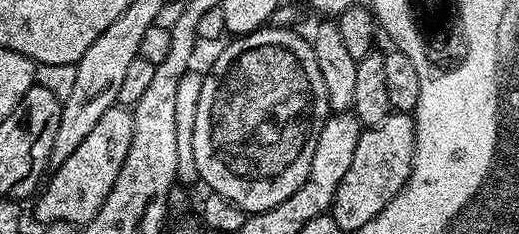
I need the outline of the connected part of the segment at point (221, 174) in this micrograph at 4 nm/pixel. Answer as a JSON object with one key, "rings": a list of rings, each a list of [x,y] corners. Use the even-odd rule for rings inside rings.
{"rings":[[[264,25],[257,31],[250,31],[248,35],[240,35],[230,40],[232,43],[216,57],[211,72],[203,75],[201,97],[197,101],[197,122],[193,124],[193,161],[199,171],[199,179],[207,182],[212,192],[235,203],[246,213],[273,209],[281,205],[281,201],[293,197],[293,193],[297,193],[297,189],[301,189],[301,185],[307,183],[309,169],[313,165],[313,149],[317,149],[317,137],[321,137],[321,129],[329,114],[325,97],[325,81],[321,81],[321,69],[317,69],[317,57],[313,53],[311,43],[303,40],[297,32],[290,31],[287,27],[275,26]]]}

